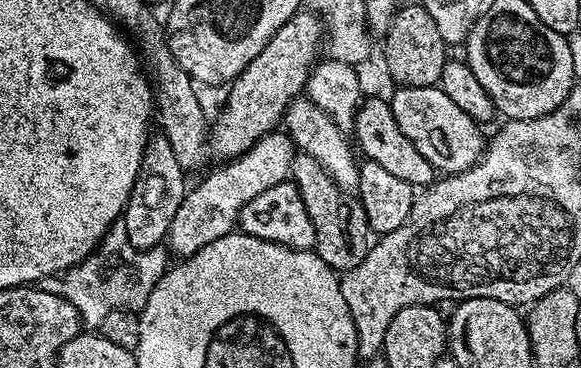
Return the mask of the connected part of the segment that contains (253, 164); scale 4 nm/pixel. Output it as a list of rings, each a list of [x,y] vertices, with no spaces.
[[[275,130],[262,136],[243,156],[227,160],[215,172],[210,172],[198,185],[191,187],[186,193],[175,218],[171,222],[165,236],[169,251],[185,258],[204,250],[208,242],[216,242],[216,238],[224,238],[235,231],[240,210],[256,198],[256,194],[264,194],[277,184],[287,183],[290,167],[296,155],[296,147],[285,131]]]

